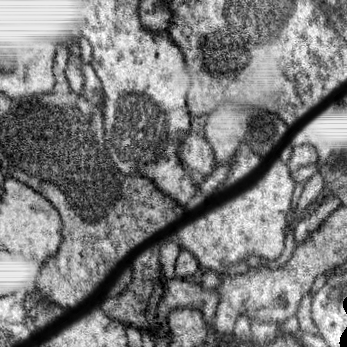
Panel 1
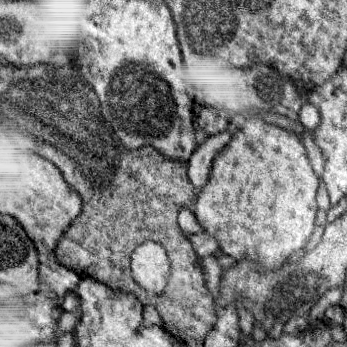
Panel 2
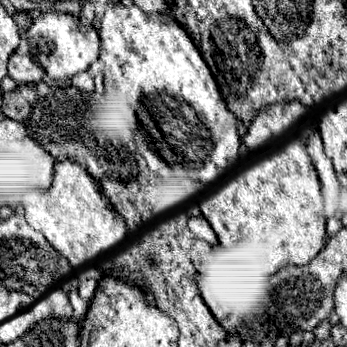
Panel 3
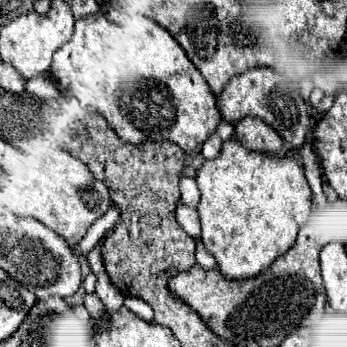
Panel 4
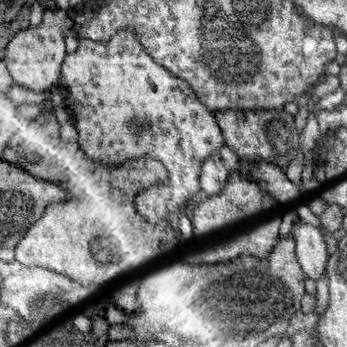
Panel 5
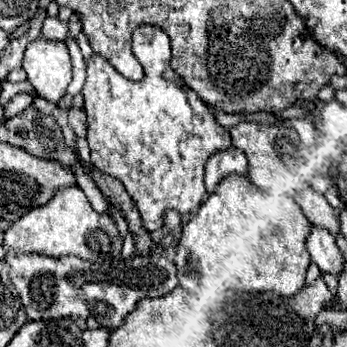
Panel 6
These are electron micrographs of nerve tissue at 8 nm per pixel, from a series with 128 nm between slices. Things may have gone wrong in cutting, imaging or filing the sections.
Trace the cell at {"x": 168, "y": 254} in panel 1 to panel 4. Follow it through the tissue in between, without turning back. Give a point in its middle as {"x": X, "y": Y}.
{"x": 190, "y": 194}

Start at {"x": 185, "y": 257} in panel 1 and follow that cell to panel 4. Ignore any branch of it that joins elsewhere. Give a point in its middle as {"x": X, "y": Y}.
{"x": 188, "y": 217}

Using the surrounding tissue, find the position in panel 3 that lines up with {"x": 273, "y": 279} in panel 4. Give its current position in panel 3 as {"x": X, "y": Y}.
{"x": 278, "y": 286}

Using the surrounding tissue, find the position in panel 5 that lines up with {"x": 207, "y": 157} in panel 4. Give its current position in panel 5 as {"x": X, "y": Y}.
{"x": 207, "y": 190}

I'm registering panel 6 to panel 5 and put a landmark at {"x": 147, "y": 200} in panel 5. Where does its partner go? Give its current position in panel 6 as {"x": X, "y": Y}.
{"x": 150, "y": 202}

